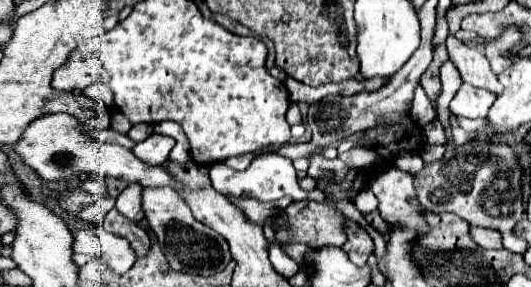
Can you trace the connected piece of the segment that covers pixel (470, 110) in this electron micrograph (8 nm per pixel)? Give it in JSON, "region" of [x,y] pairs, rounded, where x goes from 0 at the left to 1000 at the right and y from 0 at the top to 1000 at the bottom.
{"region":[[[872,289],[868,310],[864,310],[864,324],[857,331],[857,345],[849,352],[849,387],[857,401],[879,408],[879,415],[917,408],[917,387],[928,366],[928,352],[932,352],[928,324]]]}

